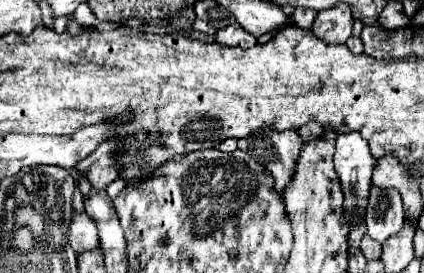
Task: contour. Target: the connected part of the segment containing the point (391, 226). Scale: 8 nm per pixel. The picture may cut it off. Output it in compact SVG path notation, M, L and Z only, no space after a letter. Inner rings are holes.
M371 186L365 214L367 234L379 244L383 244L387 238L391 238L403 228L403 222L405 212L401 204L401 194L393 192L393 188Z

